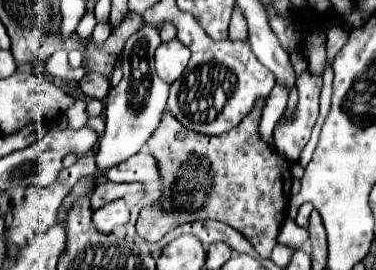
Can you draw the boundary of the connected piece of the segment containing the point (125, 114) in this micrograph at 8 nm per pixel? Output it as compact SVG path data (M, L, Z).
M143 25L139 31L135 31L123 51L121 51L121 65L123 65L123 79L117 87L109 91L105 97L105 121L107 129L105 135L99 141L99 151L95 155L97 161L97 173L105 175L111 167L127 161L135 153L141 151L141 147L147 143L147 139L153 135L157 125L163 119L165 113L165 101L169 93L169 85L157 77L153 55L155 49L161 45L159 29Z

